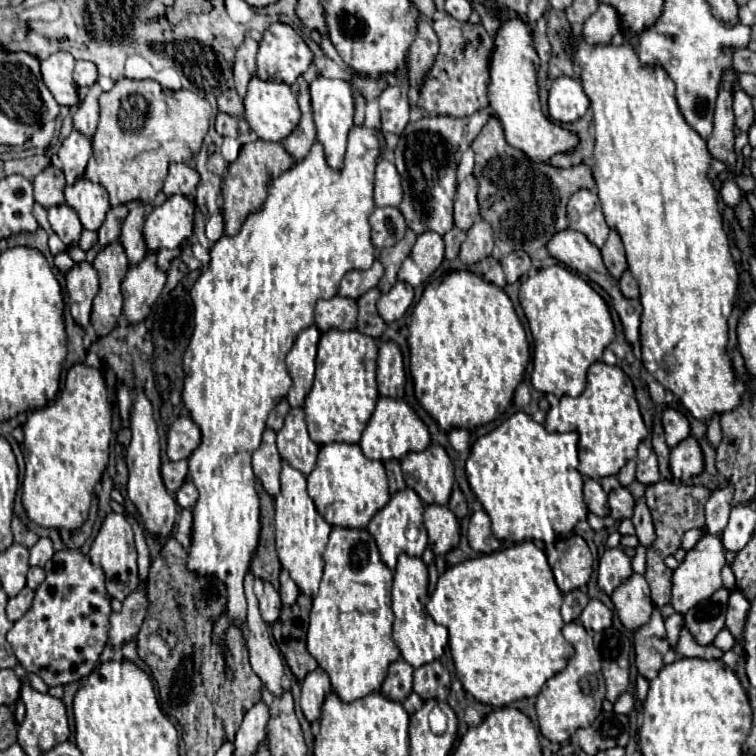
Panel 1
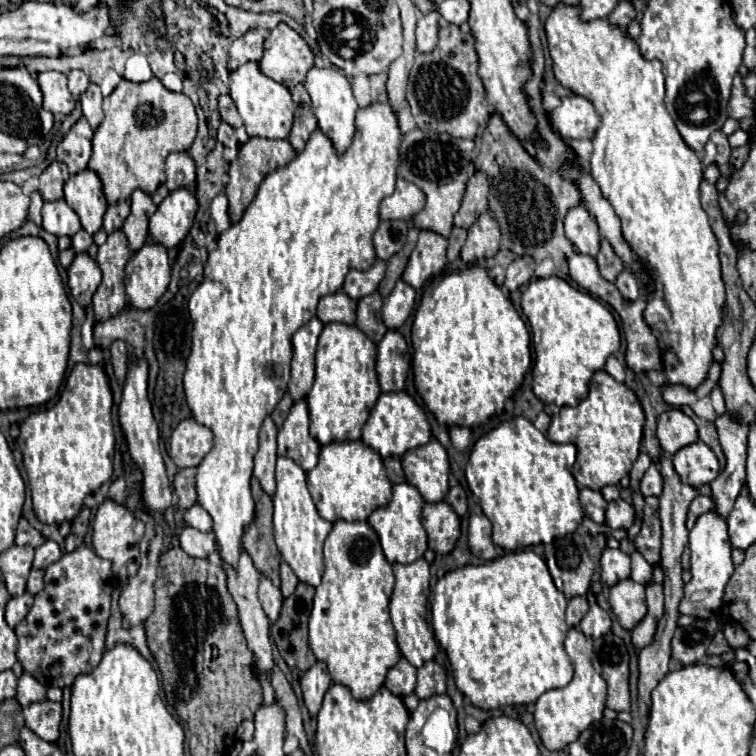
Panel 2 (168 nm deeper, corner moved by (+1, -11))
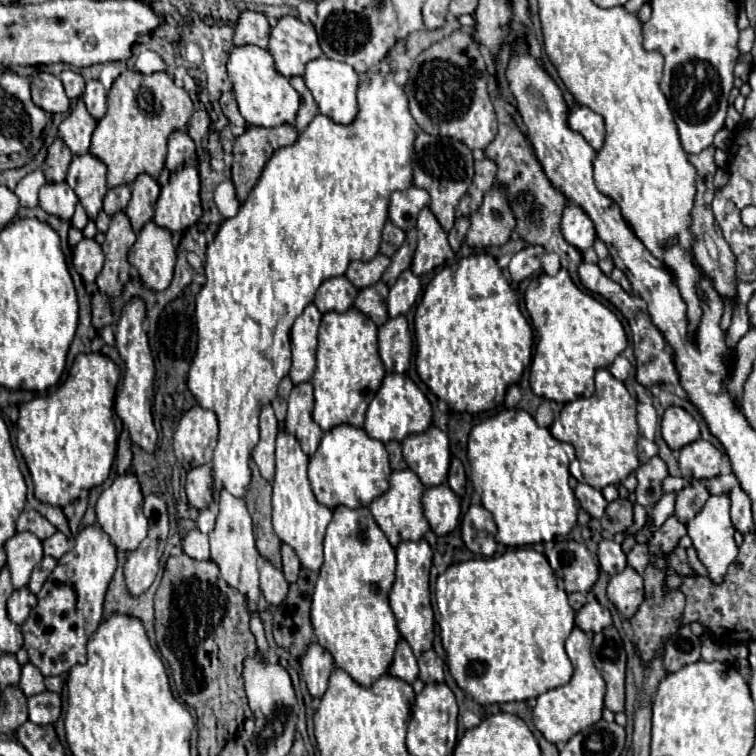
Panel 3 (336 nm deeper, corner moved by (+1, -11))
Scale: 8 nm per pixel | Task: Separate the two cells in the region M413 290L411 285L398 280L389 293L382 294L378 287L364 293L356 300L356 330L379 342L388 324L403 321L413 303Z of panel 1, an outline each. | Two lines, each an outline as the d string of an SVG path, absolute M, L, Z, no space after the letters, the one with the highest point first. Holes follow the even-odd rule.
M398 280L389 293L381 295L376 309L385 324L403 321L406 311L413 303L413 290L411 285Z
M374 287L374 289L370 289L356 300L358 306L356 330L359 333L363 333L363 335L372 337L372 339L378 342L388 326L376 309L377 300L381 295L380 289Z

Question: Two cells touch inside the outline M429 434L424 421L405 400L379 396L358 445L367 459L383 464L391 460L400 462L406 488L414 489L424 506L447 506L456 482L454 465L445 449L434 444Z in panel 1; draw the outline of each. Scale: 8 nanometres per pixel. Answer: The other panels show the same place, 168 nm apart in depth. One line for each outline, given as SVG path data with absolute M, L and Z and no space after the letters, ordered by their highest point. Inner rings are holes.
M379 396L375 412L371 414L358 445L367 459L381 461L383 464L391 460L400 462L405 455L413 451L427 449L427 446L433 443L429 434L424 421L421 421L405 400Z
M430 444L427 449L413 451L400 461L406 488L414 489L424 506L447 506L455 486L454 465L443 447L439 444Z

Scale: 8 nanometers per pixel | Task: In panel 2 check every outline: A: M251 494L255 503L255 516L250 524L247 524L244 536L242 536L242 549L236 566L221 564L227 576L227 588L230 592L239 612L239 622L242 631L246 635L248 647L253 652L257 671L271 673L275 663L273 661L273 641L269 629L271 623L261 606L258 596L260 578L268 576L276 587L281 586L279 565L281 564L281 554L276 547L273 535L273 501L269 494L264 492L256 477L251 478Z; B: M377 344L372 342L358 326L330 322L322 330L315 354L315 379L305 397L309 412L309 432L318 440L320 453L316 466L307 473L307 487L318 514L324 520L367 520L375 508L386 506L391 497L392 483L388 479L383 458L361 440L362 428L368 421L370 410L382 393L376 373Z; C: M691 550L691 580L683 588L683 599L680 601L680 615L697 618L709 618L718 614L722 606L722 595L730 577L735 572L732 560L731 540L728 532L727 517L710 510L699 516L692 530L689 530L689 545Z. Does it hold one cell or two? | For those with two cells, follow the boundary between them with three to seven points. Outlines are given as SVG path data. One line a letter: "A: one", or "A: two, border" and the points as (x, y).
A: two, border (242, 548), (252, 561), (262, 575)
B: two, border (360, 439), (335, 440), (321, 445)
C: one

